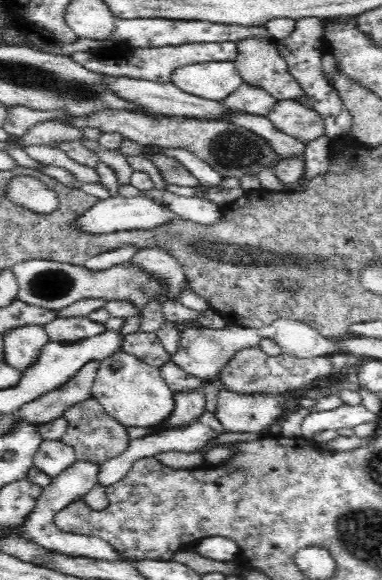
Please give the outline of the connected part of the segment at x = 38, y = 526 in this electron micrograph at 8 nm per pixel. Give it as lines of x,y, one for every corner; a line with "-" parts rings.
75,461
59,476
53,477
51,483
42,488
40,495
37,497
35,508
26,516
20,528
20,536
36,542
36,544
46,548
46,550
73,556
85,556
97,560
108,560
109,562
121,561
121,555
107,541
99,537
86,538
80,537
75,533
65,532
53,520
54,514
65,508
75,498
85,496
96,485
100,465
93,461

